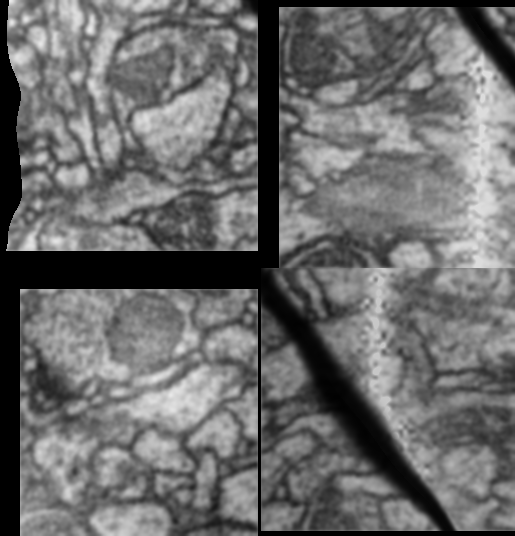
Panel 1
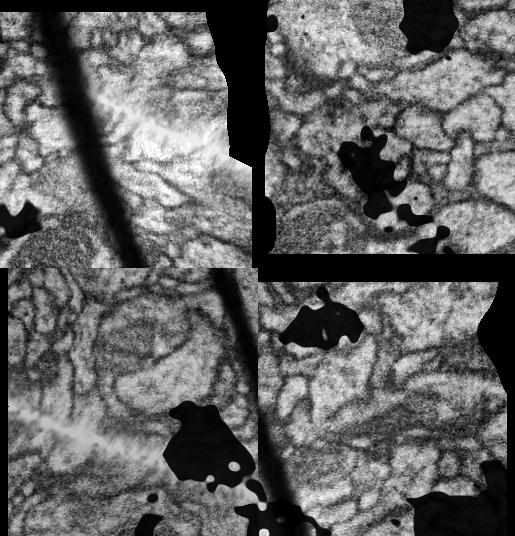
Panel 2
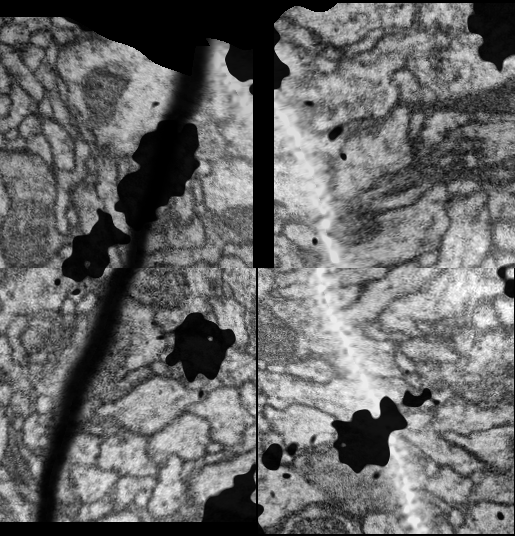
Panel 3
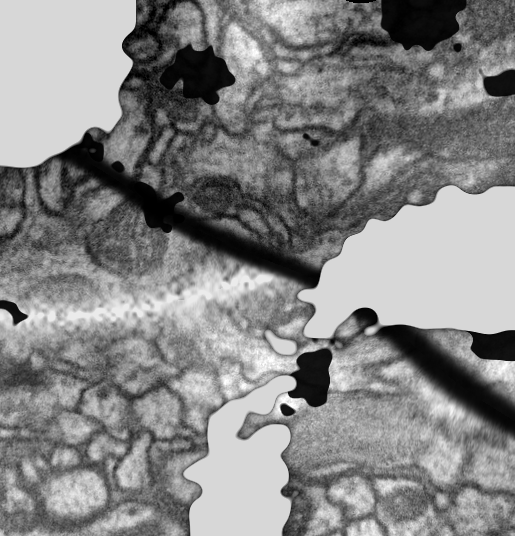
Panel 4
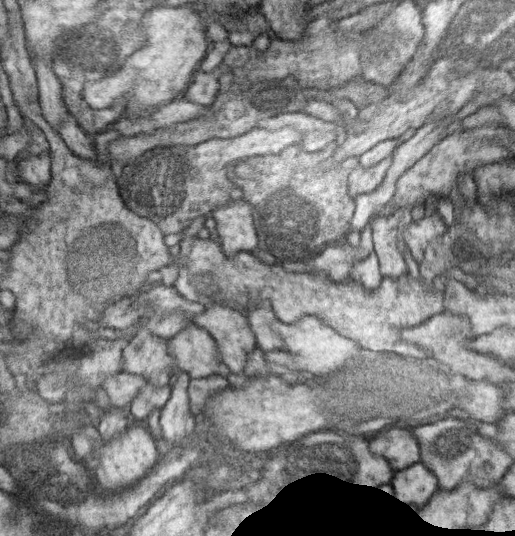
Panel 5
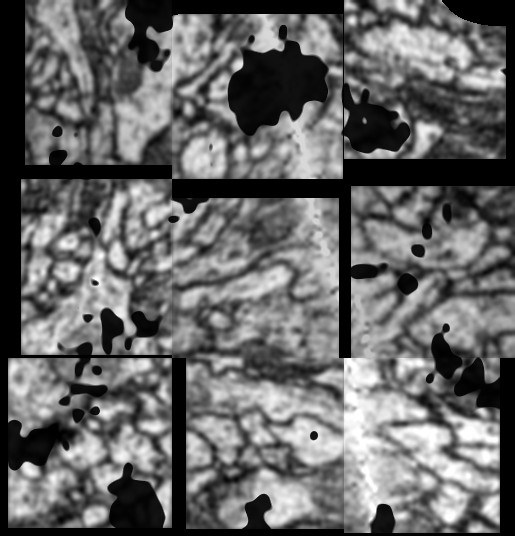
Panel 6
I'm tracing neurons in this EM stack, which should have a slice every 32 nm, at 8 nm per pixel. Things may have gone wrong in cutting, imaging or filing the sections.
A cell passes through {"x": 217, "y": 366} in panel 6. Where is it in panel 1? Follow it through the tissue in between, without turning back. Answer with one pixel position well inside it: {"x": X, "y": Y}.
{"x": 281, "y": 524}

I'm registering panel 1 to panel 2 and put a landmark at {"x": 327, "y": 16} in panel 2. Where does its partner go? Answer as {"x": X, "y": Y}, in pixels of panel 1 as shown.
{"x": 81, "y": 331}

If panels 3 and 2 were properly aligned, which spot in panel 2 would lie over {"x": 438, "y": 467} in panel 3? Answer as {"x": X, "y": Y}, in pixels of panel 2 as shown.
{"x": 145, "y": 201}

